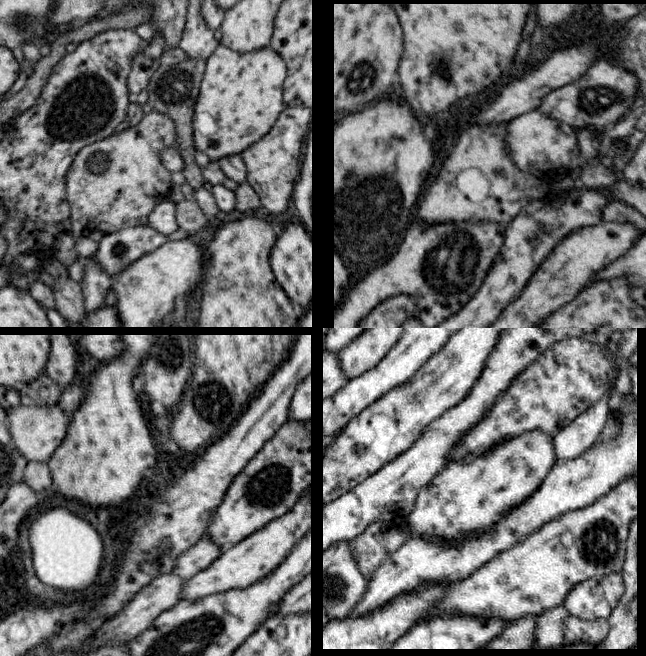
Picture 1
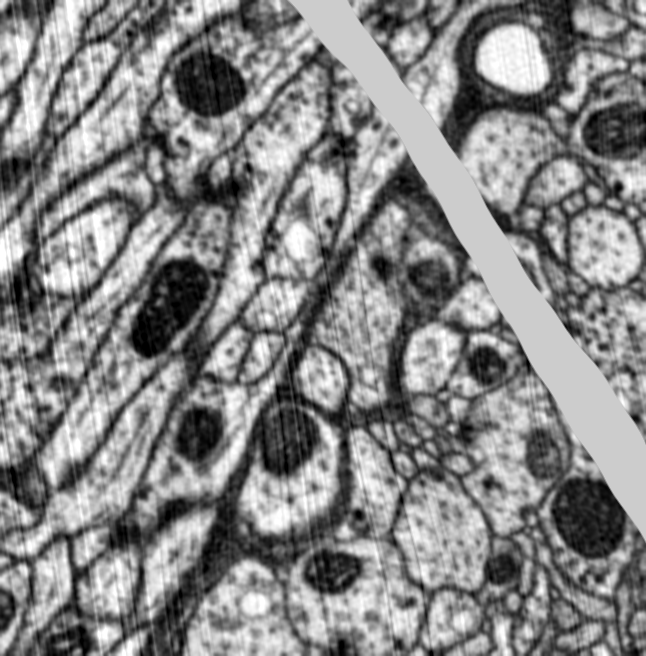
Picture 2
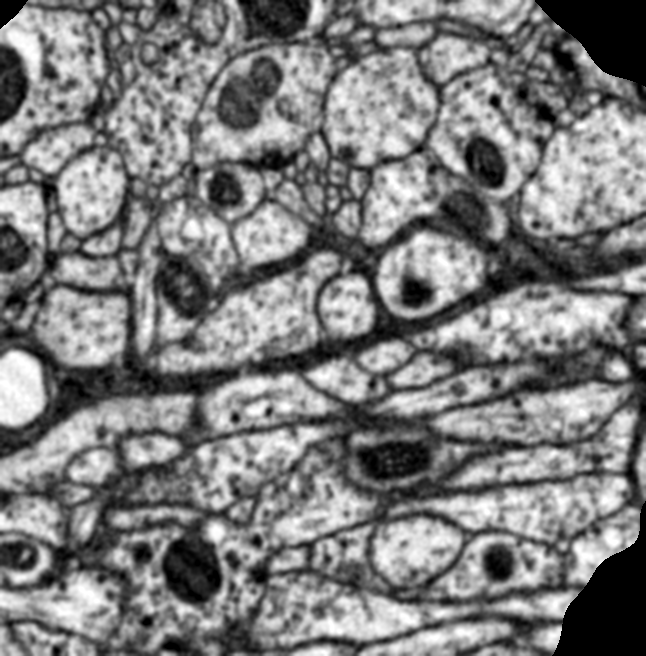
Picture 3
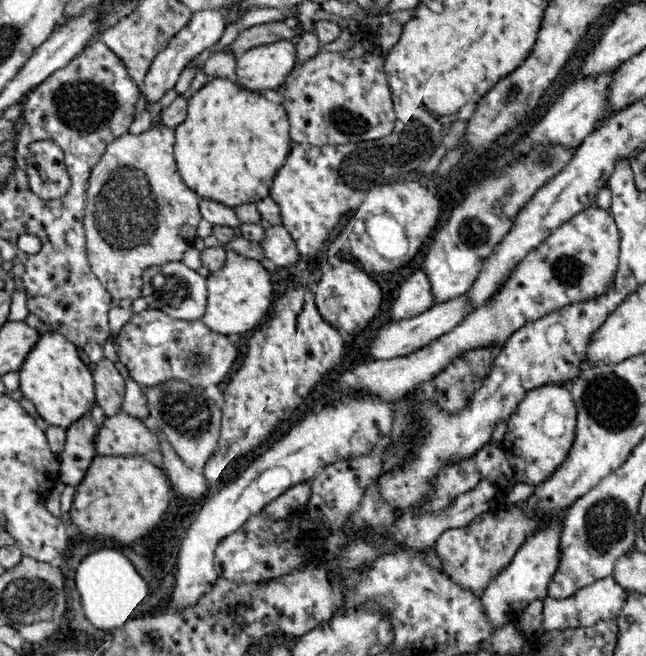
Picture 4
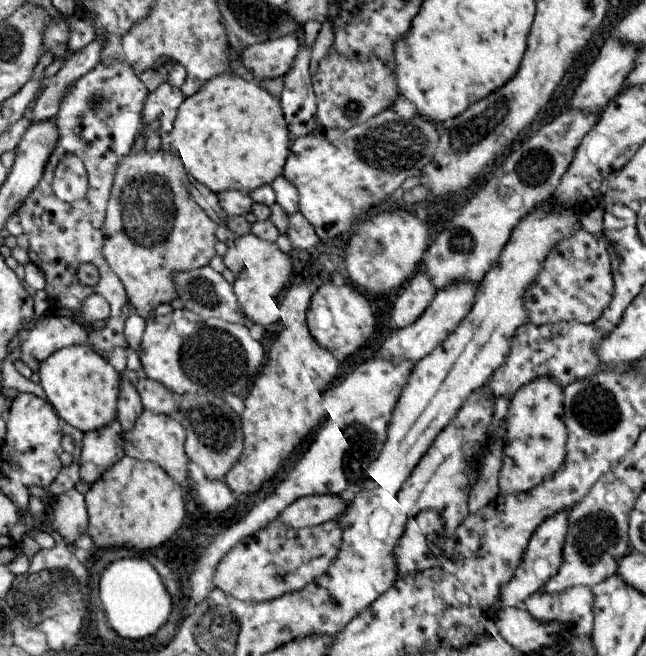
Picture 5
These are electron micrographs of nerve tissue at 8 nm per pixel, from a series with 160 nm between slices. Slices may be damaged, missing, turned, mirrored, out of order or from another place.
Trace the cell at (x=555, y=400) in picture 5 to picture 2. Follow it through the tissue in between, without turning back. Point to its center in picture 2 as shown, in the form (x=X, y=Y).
(x=71, y=259)

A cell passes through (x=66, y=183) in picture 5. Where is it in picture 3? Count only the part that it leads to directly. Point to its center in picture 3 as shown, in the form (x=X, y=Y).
(x=207, y=19)

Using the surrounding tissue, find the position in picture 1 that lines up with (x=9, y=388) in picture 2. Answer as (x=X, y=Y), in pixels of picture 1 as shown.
(x=608, y=330)

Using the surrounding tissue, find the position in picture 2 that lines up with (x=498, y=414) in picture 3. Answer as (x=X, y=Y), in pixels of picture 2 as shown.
(x=125, y=413)

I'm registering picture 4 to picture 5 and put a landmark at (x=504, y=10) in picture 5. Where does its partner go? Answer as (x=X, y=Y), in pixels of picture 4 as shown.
(x=519, y=5)

